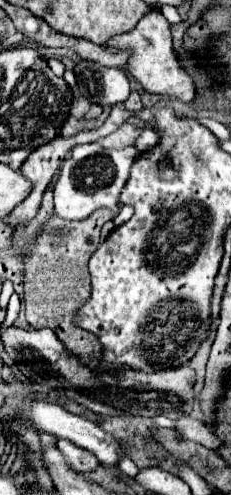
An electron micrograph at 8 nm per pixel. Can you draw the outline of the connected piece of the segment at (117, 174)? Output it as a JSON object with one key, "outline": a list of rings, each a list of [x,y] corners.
{"outline":[[[99,143],[75,145],[71,155],[61,165],[59,179],[53,185],[55,215],[61,219],[87,219],[99,207],[107,207],[117,213],[119,195],[127,183],[129,169],[135,163],[137,155],[139,151],[135,147],[117,151],[117,149],[105,149]]]}

